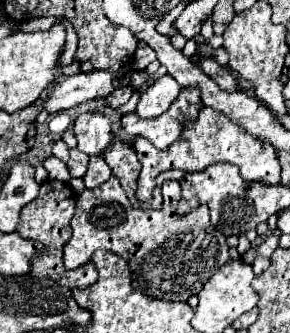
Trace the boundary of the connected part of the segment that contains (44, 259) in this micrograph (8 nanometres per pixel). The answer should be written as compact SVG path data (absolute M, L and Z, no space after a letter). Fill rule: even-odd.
M46 180L40 186L40 194L38 198L34 198L34 202L26 204L20 212L20 222L16 232L22 238L30 238L30 240L38 240L44 246L44 252L32 258L32 270L30 274L34 274L36 278L52 278L62 286L68 288L88 288L96 282L98 272L96 266L92 262L76 268L76 270L66 270L62 264L62 244L66 244L70 240L72 234L72 226L70 226L70 218L74 216L74 208L76 208L76 200L74 200L74 192L70 188L68 182L56 182L56 180Z

